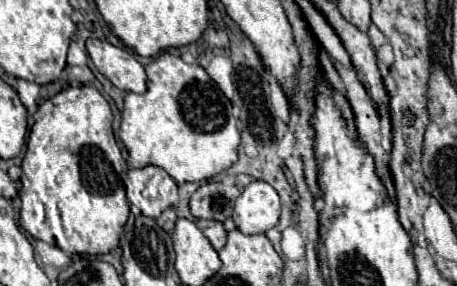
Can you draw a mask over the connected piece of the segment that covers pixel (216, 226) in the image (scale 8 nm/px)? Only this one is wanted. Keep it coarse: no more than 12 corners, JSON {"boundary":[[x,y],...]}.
{"boundary":[[195,221],[215,251],[227,243],[221,221]]}

